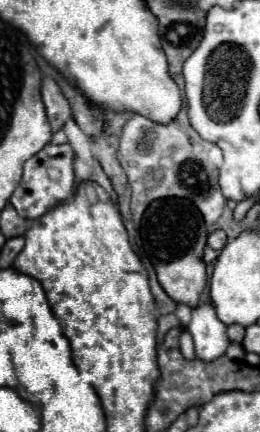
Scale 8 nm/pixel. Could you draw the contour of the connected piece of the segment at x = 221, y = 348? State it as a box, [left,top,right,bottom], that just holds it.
[188,305,230,361]

